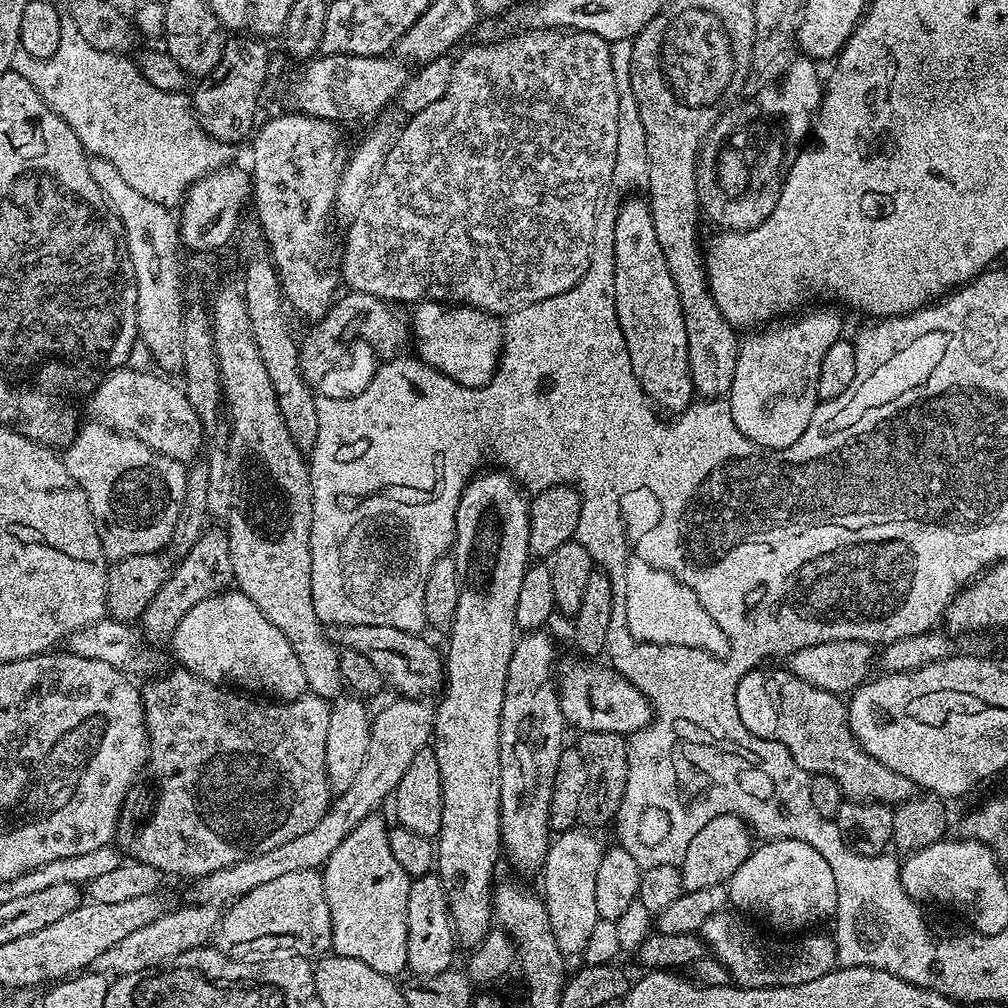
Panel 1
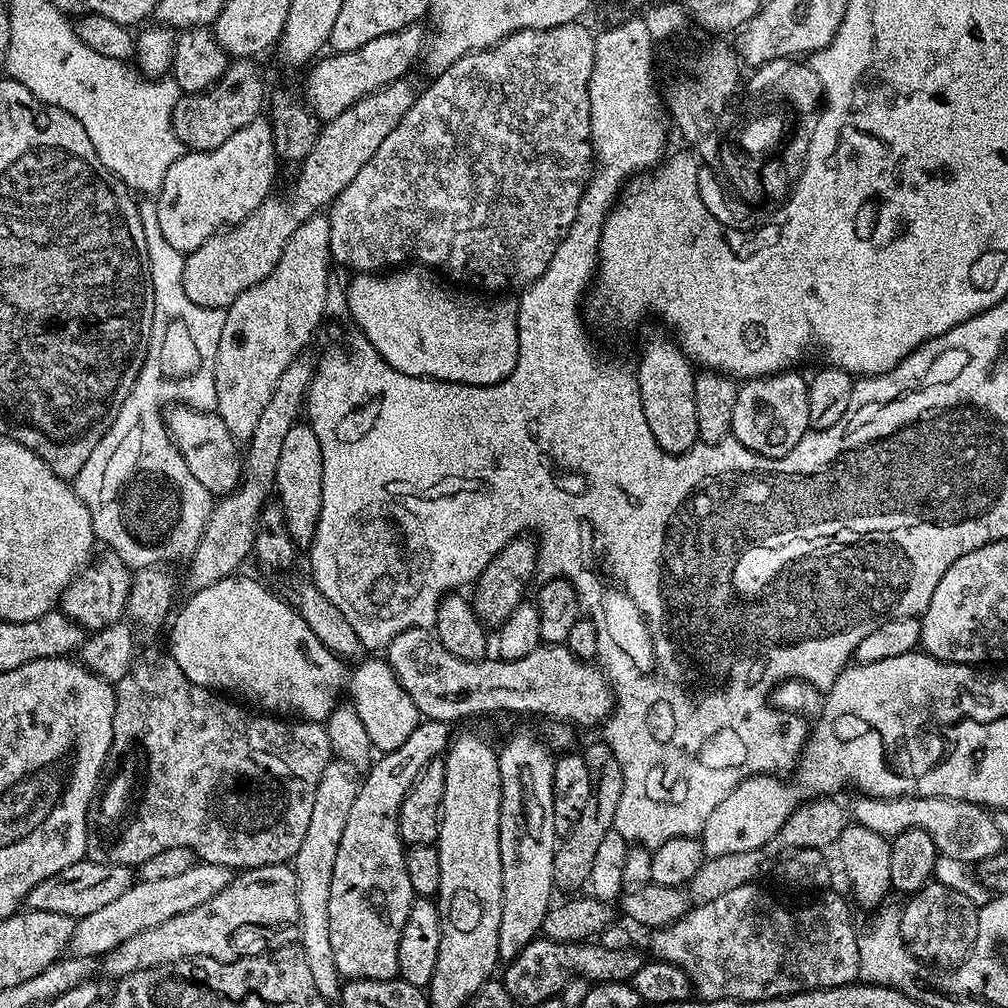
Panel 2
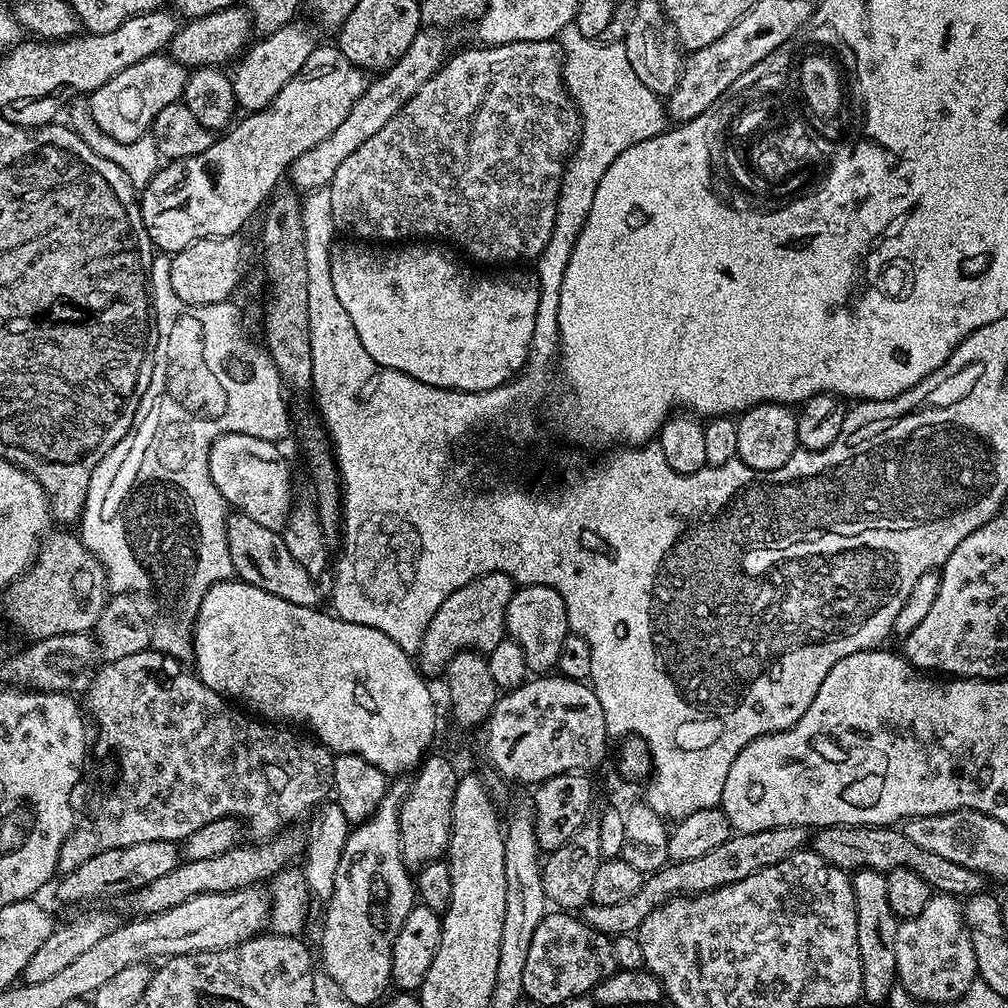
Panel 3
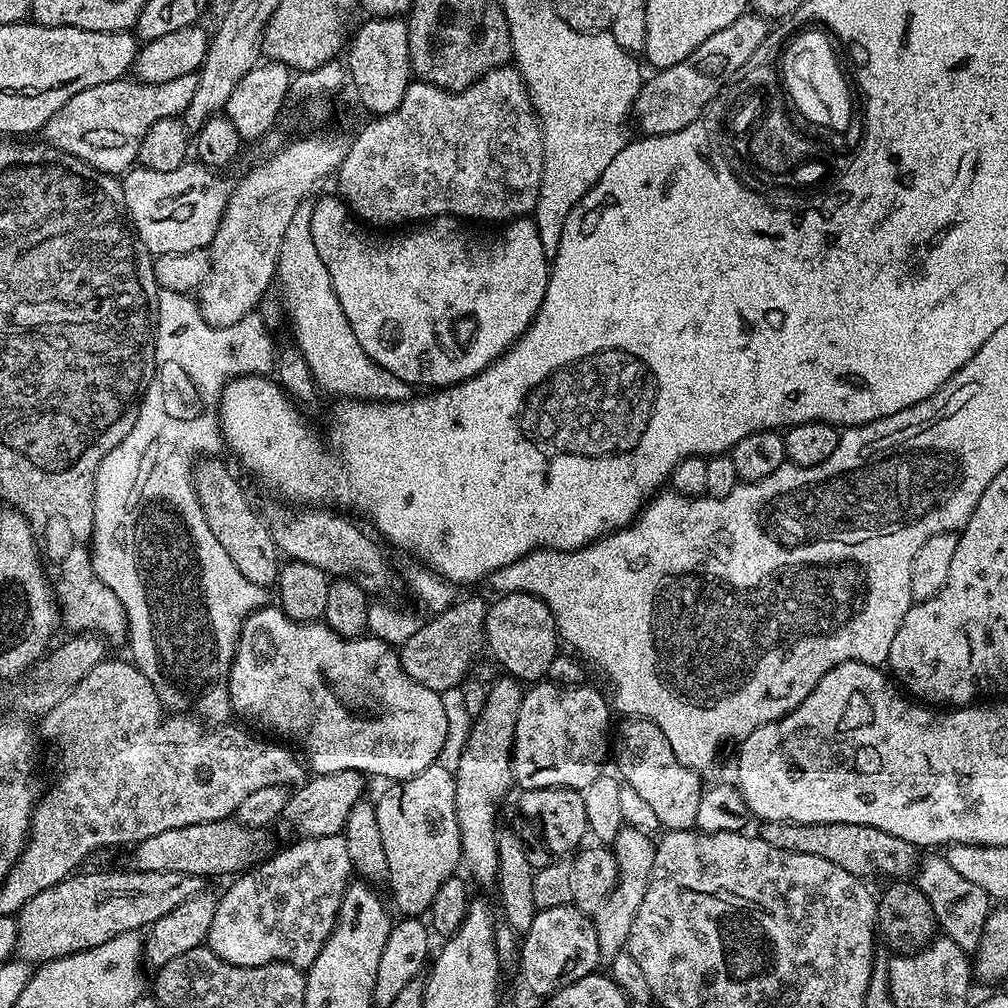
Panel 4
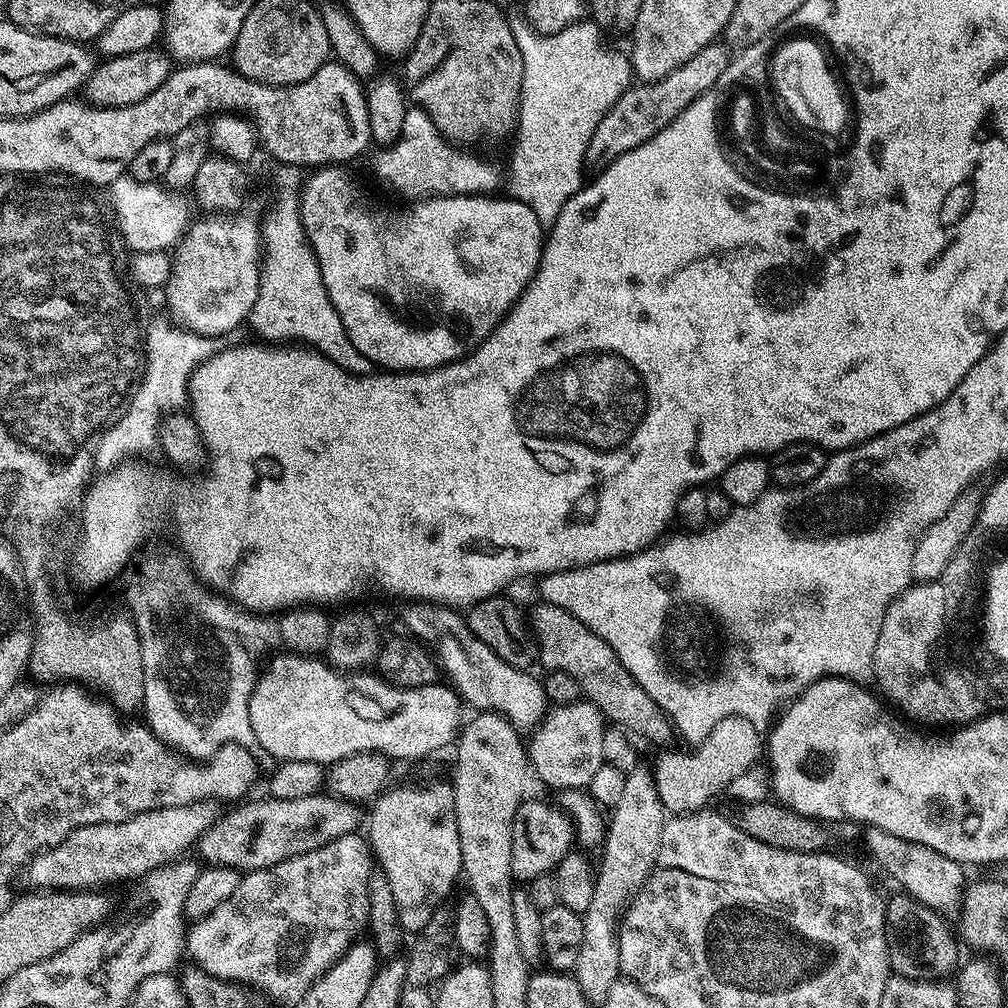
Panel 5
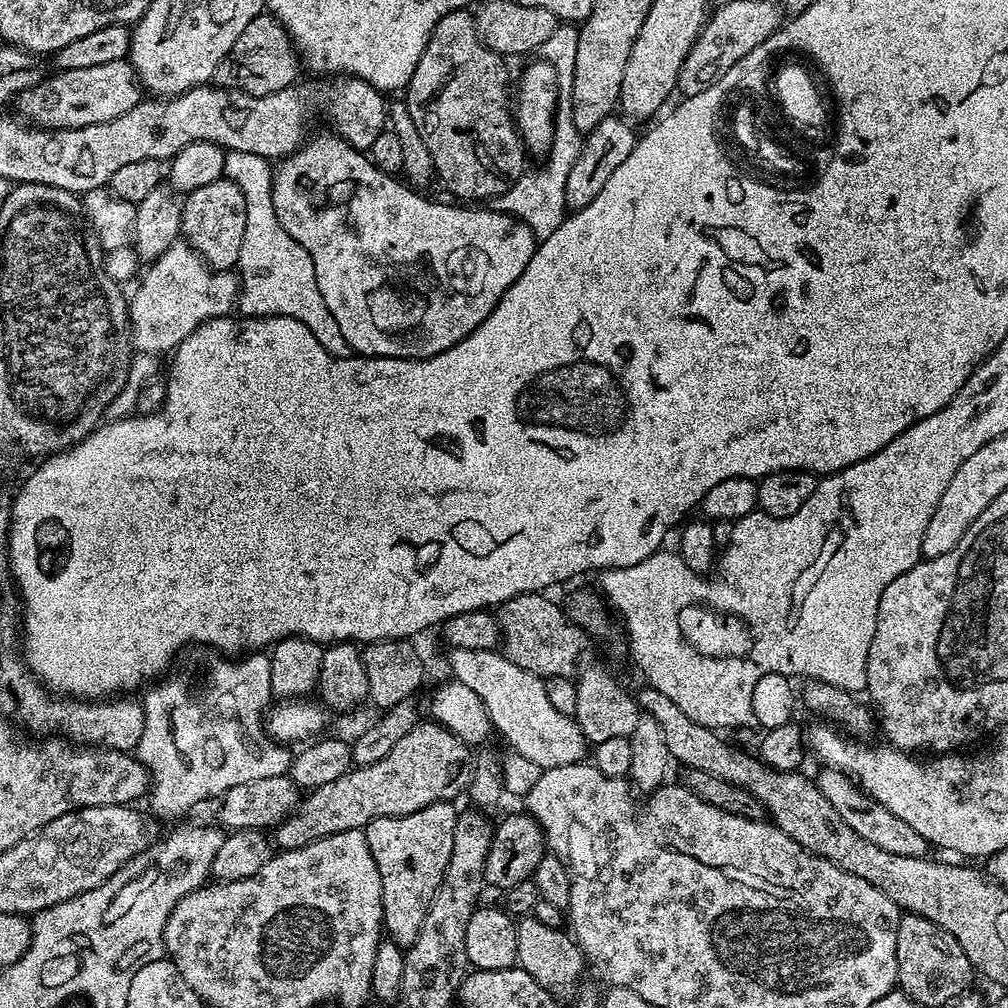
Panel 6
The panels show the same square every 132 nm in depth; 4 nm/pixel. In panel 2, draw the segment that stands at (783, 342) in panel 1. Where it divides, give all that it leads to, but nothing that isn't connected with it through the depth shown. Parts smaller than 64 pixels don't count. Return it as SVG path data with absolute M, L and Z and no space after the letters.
M789 370L776 372L773 376L748 378L738 387L738 402L734 402L734 422L731 435L736 437L742 446L754 454L766 458L782 458L798 446L798 442L809 432L810 402L808 401L808 380L799 376L799 371Z

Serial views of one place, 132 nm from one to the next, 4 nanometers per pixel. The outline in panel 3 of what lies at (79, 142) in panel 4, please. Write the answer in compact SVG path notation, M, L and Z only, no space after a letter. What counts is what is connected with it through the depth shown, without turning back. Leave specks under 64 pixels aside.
M170 54L142 58L142 62L134 62L134 66L122 70L122 74L114 74L114 78L110 78L110 82L98 86L98 90L91 92L86 100L86 111L94 118L98 130L102 130L102 134L108 134L110 138L114 138L120 143L132 143L145 137L145 134L151 129L154 118L158 118L158 113L166 106L177 103L183 97L188 73L189 69L182 67Z

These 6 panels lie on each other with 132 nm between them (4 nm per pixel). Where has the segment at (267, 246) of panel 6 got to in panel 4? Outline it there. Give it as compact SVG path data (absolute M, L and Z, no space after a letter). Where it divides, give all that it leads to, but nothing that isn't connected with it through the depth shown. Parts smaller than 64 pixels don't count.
M306 198L298 210L294 210L294 218L290 218L290 226L286 226L286 238L282 238L282 250L276 263L274 284L277 289L280 287L280 300L292 315L295 347L306 358L317 385L323 391L325 388L333 392L336 398L363 398L368 402L407 400L409 385L403 384L370 359L366 350L358 346L358 338L354 338L354 330L350 330L346 314L342 314L338 294L334 294L334 286L330 282L330 270L326 270L326 262L322 262L314 246L314 234L310 230L312 206L313 201Z

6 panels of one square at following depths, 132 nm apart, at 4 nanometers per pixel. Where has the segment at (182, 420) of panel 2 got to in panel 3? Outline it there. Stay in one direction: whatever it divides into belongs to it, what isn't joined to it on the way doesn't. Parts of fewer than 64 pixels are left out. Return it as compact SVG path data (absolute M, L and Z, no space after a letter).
M226 433L219 436L208 451L208 469L214 486L218 486L218 494L222 494L224 503L233 509L248 515L261 526L280 532L288 520L288 511L294 503L292 496L292 474L288 470L288 460L280 453L281 445L262 438L251 437L246 433Z

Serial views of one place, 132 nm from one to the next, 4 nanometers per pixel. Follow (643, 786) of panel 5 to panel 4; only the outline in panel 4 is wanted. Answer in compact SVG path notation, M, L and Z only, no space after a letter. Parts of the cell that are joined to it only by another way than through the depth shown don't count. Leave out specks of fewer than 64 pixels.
M624 826L612 843L612 853L618 862L619 882L616 883L610 898L592 916L598 932L599 952L603 959L611 960L627 947L631 923L634 922L642 902L648 897L656 857L655 843L650 839L652 838L647 833Z

